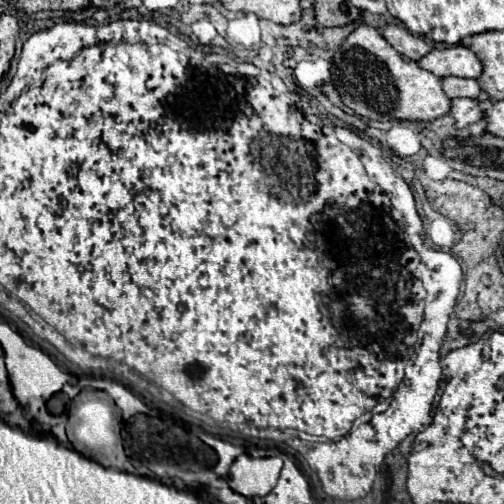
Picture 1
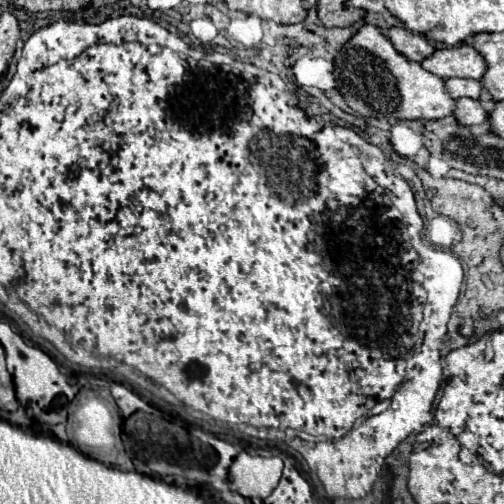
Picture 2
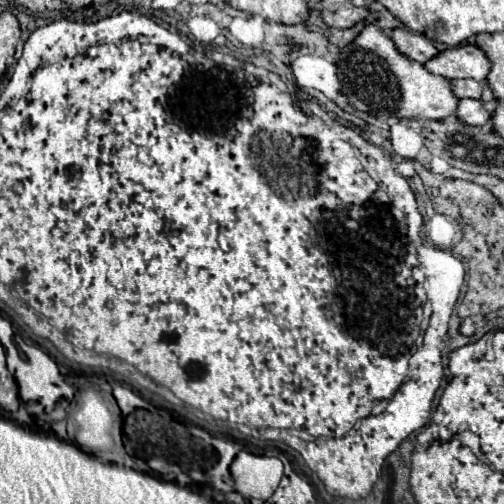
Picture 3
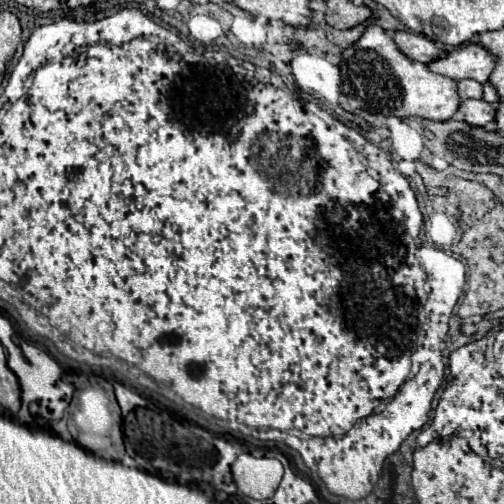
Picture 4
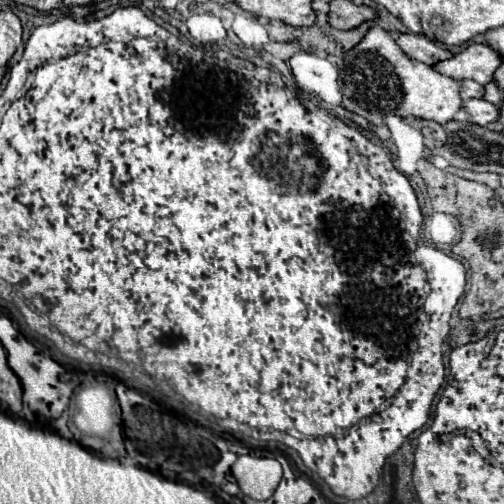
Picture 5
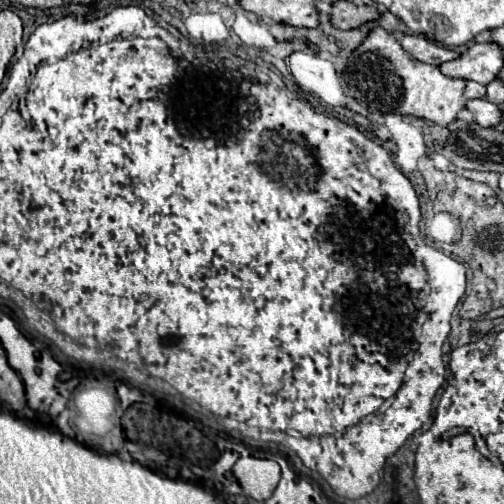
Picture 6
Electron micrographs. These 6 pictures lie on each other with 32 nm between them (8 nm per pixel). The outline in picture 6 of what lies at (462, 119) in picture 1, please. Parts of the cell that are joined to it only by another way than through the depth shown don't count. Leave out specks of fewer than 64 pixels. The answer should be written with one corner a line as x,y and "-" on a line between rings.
486,98
468,100
468,102
466,102
466,108
472,112
474,122
480,124
480,126
486,126
486,128
498,124
500,118
502,118
502,110
500,110
500,106
488,102

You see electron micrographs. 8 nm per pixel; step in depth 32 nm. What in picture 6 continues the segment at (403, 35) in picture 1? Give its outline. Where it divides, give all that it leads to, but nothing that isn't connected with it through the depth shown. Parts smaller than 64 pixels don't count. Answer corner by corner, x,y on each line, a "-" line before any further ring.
410,34
410,36
400,36
398,38
400,46
416,60
424,62
424,64
432,64
432,66
440,66
442,62
448,62
448,60
454,60
458,54
450,48
444,48
444,46
436,46
434,40
428,40
426,36
416,36
416,34

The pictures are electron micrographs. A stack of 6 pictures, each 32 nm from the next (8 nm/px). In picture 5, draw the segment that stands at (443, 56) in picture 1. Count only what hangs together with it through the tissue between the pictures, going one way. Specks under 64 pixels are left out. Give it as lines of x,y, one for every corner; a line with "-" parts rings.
470,44
452,58
434,64
432,68
454,80
476,80
478,84
492,82
494,70
500,66
500,56
486,44

